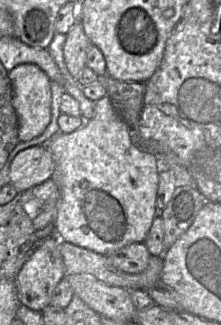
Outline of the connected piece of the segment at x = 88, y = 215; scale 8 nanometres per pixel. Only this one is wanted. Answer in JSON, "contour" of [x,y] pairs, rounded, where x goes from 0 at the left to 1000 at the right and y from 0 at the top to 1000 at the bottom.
{"contour":[[[489,292],[466,295],[425,317],[425,351],[407,369],[389,369],[371,391],[321,409],[267,406],[213,440],[213,452],[226,458],[240,477],[253,508],[244,535],[231,548],[240,548],[262,566],[276,600],[258,631],[258,671],[249,698],[249,723],[276,742],[317,745],[326,751],[398,763],[462,785],[489,785],[597,748],[643,748],[656,742],[697,671],[710,662],[724,662],[724,646],[710,637],[706,615],[719,532],[733,520],[733,502],[715,480],[661,458],[638,455],[620,443],[602,397],[588,394],[543,360]]]}

